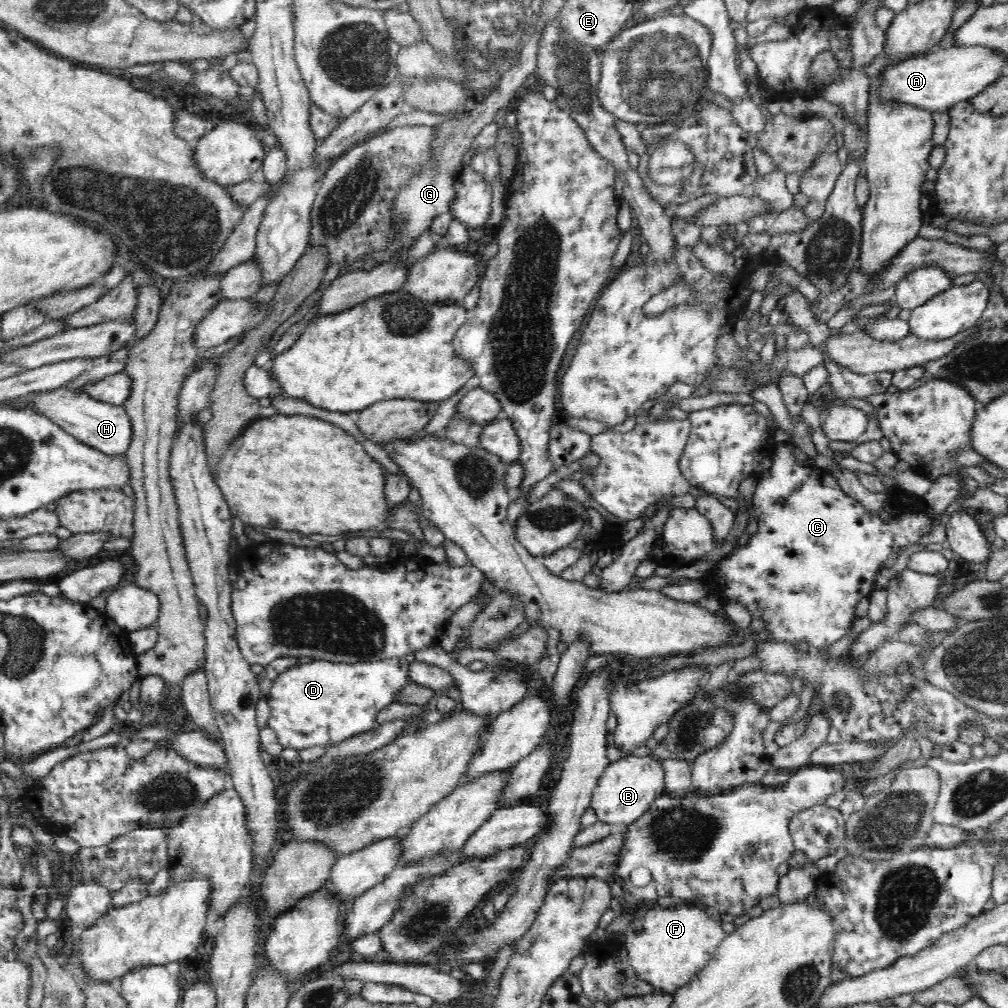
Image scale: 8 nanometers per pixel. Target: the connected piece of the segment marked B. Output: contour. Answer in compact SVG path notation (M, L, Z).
M640 751L609 763L600 775L591 798L591 806L601 823L607 824L612 829L625 828L635 824L636 820L650 808L650 804L664 791L665 774L660 763L647 752Z

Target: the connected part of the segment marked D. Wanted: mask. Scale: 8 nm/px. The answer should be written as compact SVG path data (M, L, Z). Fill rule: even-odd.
M405 657L386 660L343 663L329 660L316 660L306 664L297 664L280 672L272 681L268 695L270 714L267 726L276 733L277 740L284 748L294 748L296 751L312 746L332 746L376 728L376 715L383 708L395 702L393 696L403 689L409 681L409 663Z

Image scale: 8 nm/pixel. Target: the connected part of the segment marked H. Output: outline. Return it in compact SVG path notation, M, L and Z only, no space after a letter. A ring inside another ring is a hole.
M58 387L42 393L32 393L24 400L28 407L43 412L49 419L59 424L66 432L75 436L81 443L94 448L110 458L126 457L132 445L132 419L124 405L116 406L92 398L88 394L76 395Z

